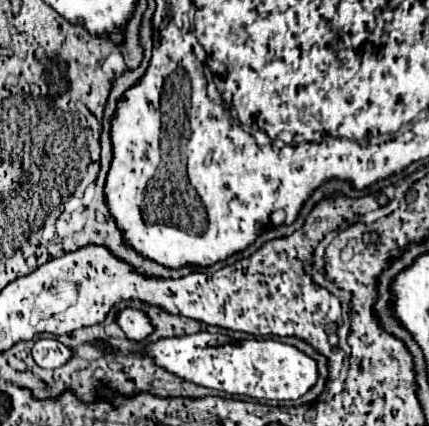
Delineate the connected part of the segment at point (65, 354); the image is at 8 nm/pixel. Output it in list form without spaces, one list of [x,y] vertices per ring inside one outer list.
[[[38,339],[32,349],[34,361],[44,369],[62,367],[72,359],[72,349],[58,339]]]

